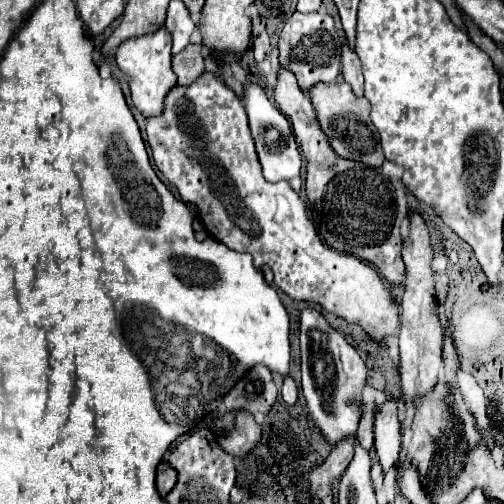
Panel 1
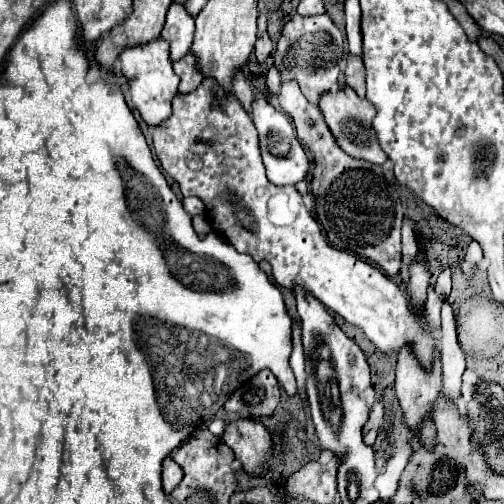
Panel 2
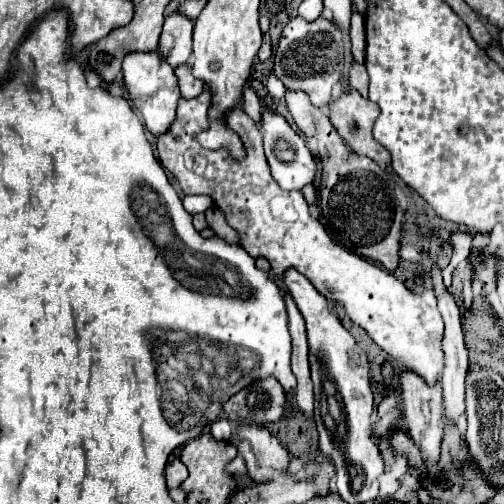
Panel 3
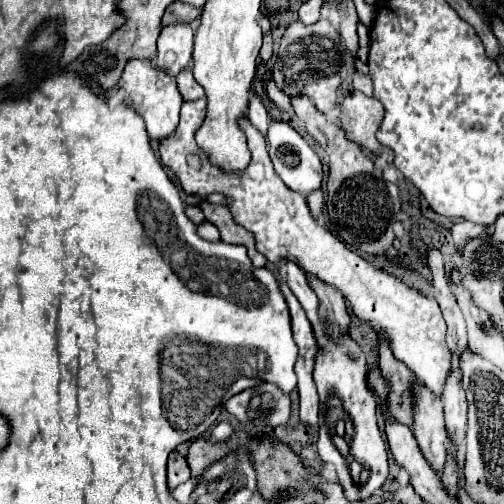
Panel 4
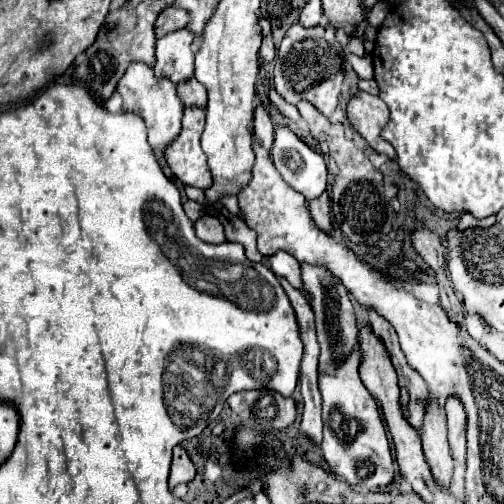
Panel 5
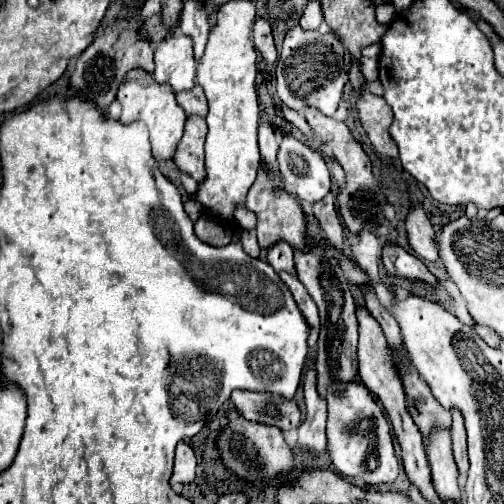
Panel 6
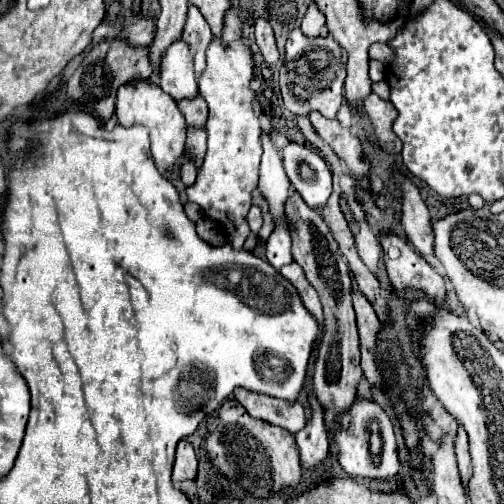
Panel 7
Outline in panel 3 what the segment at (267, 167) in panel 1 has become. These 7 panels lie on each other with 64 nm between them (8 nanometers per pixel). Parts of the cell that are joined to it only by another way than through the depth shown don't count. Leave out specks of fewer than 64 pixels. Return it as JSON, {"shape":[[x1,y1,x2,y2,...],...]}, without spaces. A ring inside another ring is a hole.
{"shape":[[264,108,262,120,260,120,260,132,264,140,264,154,266,154,272,178,278,182,278,186,282,190,302,190,306,184,312,184,316,174,316,158,308,152,304,138,292,130,286,118]]}

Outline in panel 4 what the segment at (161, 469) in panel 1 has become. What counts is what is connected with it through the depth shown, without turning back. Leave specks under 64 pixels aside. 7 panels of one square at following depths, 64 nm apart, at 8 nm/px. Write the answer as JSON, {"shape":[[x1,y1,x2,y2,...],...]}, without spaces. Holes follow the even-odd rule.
{"shape":[[172,452,168,456,168,488,174,490,178,484,190,480,190,468,184,460,184,456,180,456,178,452]]}

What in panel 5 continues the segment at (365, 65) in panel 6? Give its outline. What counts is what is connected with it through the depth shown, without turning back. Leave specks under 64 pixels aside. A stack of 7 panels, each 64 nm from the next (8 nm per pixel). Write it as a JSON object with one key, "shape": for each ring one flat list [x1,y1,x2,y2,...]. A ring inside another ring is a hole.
{"shape":[[346,46,343,48,345,70,352,66,360,79,373,79,374,69,371,56,356,56,352,54]]}

